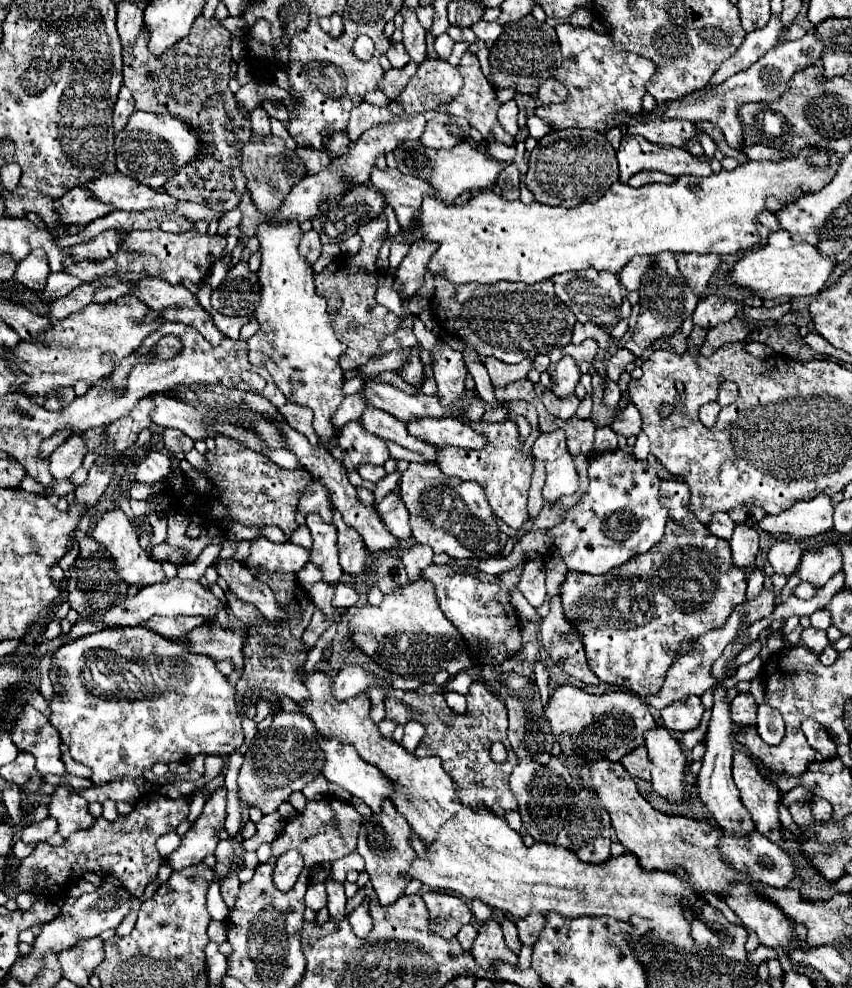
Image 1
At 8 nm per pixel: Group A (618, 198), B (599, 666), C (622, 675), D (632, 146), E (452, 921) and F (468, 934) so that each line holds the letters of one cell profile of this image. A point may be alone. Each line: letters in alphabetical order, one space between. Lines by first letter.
A
B C
D
E
F

